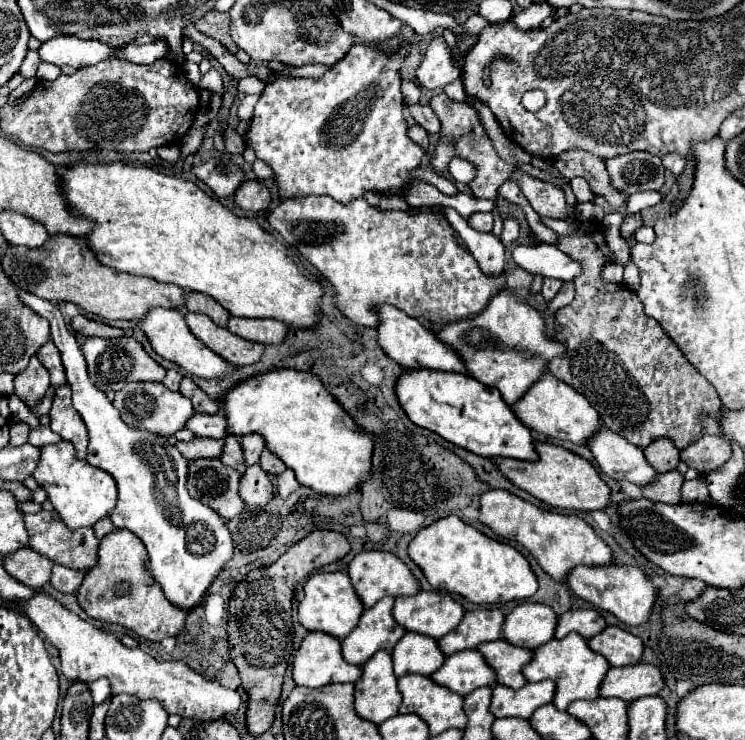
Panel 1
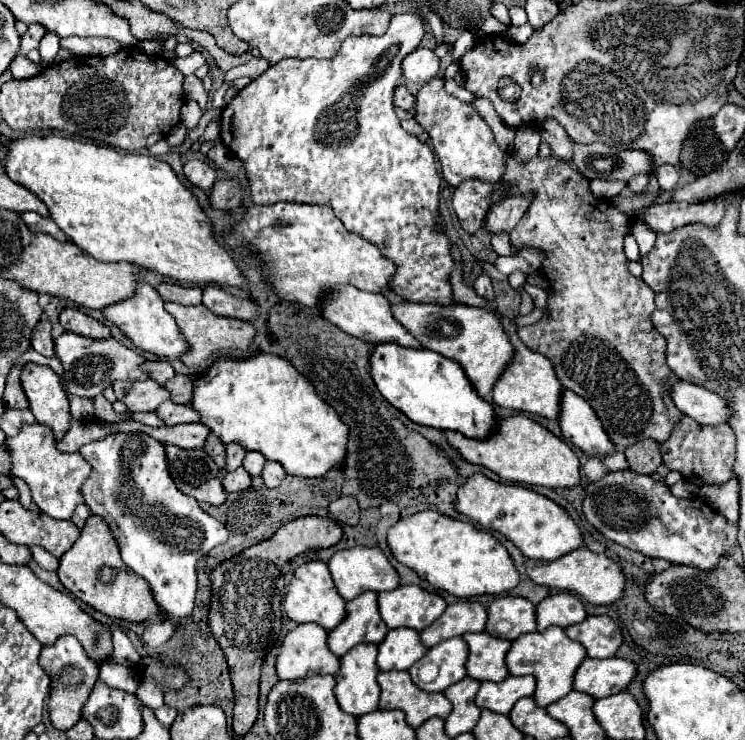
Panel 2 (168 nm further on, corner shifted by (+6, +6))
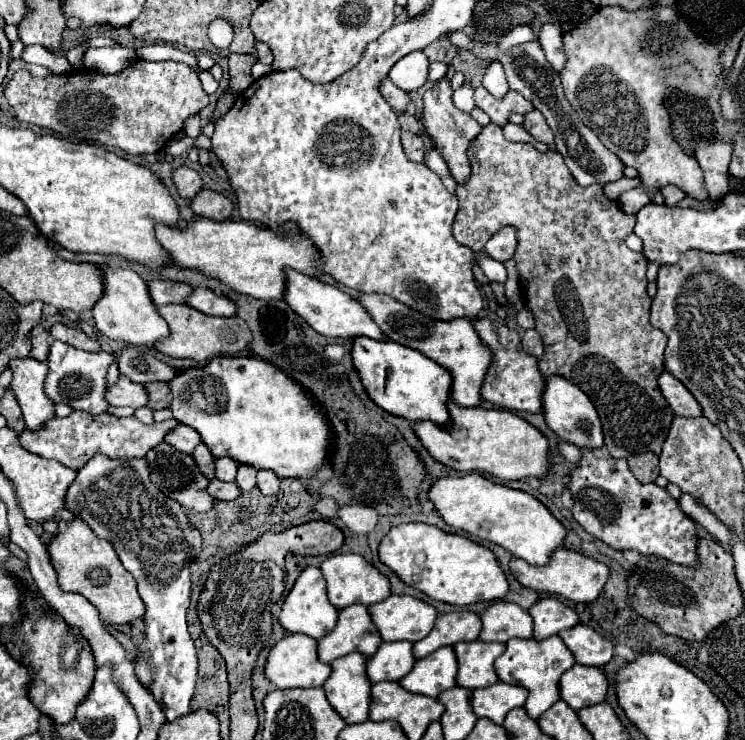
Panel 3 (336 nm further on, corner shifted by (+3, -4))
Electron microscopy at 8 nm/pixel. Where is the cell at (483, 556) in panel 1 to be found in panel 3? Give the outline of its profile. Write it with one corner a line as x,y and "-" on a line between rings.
430,524
394,526
378,546
378,558
408,586
424,592
432,600
452,606
474,602
494,602
508,592
508,582
492,550
460,534
446,534

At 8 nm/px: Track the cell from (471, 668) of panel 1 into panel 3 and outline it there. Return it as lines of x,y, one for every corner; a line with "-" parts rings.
444,646
430,656
416,660
416,666
398,680
398,684
414,694
436,698
440,692
456,686
458,662
452,646

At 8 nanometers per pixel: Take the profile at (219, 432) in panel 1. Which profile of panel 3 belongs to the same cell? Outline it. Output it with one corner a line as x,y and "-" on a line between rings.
72,410
66,418
50,418
46,426
40,428
40,432
24,428
24,432
20,434
20,446
28,448
32,454
40,454
42,458
54,458
68,468
80,470
94,454
104,454
108,458
144,458
146,452
152,446
160,444
174,426
178,426
174,418
166,422
142,424
134,416
118,418
108,412
92,416
88,412

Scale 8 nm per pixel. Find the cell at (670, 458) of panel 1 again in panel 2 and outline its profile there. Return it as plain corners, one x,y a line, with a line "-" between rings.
641,440
637,444
631,444
625,448
625,456
629,460
629,466
637,474
655,474
661,460
661,450
657,440

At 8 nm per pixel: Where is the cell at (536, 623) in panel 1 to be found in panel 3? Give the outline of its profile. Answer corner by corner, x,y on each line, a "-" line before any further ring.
508,602
490,604
482,616
482,642
508,642
510,638
532,638
532,618
520,606

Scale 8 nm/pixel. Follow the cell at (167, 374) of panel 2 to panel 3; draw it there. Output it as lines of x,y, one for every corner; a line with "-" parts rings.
124,346
118,356
120,374
130,378
136,384
150,384
150,382
170,382
176,372
162,360
158,360
150,350
130,350
132,346

